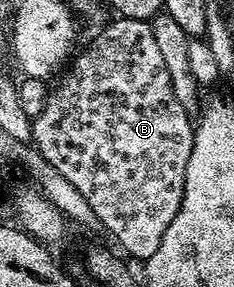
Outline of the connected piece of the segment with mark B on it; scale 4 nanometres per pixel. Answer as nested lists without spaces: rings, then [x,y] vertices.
[[[122,16],[116,17],[114,20],[116,22],[109,23],[92,40],[88,50],[81,51],[82,49],[80,49],[70,59],[69,65],[66,67],[67,75],[60,80],[56,90],[54,87],[48,93],[45,108],[41,108],[41,112],[33,119],[32,143],[39,149],[41,156],[45,156],[45,160],[49,160],[49,164],[53,164],[53,168],[57,168],[57,172],[61,172],[61,176],[65,176],[65,180],[69,180],[69,184],[73,184],[73,188],[77,188],[77,192],[81,192],[81,196],[85,196],[85,200],[89,200],[89,208],[93,208],[93,212],[97,212],[97,220],[101,220],[103,230],[111,233],[123,245],[122,253],[128,259],[146,260],[149,256],[153,256],[153,252],[157,252],[157,247],[161,244],[161,236],[165,236],[165,228],[169,228],[169,224],[173,224],[173,216],[177,216],[177,212],[181,208],[181,196],[185,192],[185,168],[189,168],[189,152],[193,152],[195,132],[192,115],[181,104],[181,100],[177,100],[177,96],[173,96],[169,68],[165,68],[165,56],[161,56],[161,51],[157,49],[157,40],[153,37],[150,21]]]

